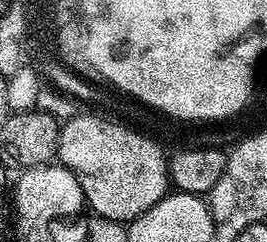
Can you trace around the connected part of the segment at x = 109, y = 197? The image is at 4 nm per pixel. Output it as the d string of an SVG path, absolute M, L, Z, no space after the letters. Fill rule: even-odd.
M78 113L73 119L65 120L58 132L56 159L78 178L85 206L91 207L97 218L115 219L116 222L125 224L152 209L152 205L159 203L171 190L171 186L166 184L166 176L170 174L168 159L158 156L158 151L153 151L150 145L132 143L132 135L118 132L113 121L101 117L103 116L98 113Z

